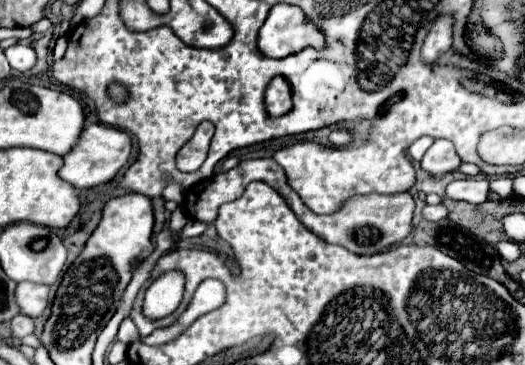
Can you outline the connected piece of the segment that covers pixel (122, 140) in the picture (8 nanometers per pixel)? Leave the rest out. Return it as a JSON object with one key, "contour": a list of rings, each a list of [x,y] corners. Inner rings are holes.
{"contour":[[[90,124],[84,128],[78,144],[64,156],[64,166],[60,168],[58,174],[62,180],[70,182],[78,190],[94,188],[110,182],[120,172],[120,168],[126,166],[126,162],[130,160],[130,152],[132,152],[132,140],[128,132],[104,124]]]}

